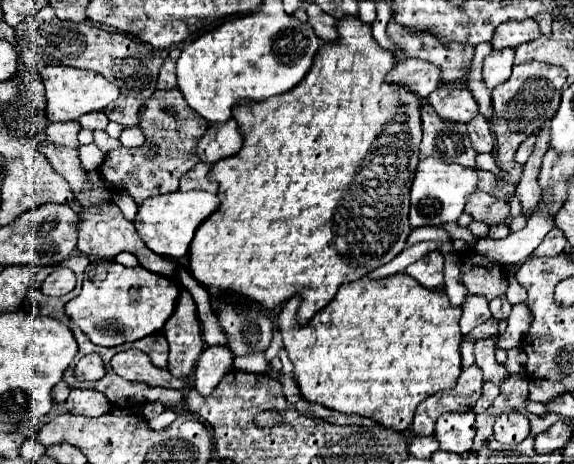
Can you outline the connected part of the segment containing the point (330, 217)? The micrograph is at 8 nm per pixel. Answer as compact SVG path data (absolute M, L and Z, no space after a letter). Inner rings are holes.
M343 18L337 22L339 40L337 42L321 42L321 48L315 56L313 68L303 78L301 86L293 88L287 94L273 96L261 102L253 102L251 106L237 106L233 112L233 118L237 120L237 126L243 134L243 148L239 154L219 160L211 166L207 178L211 182L219 184L219 200L221 206L215 214L211 214L201 228L197 228L197 234L193 238L193 246L189 248L189 272L191 276L205 286L211 296L221 298L223 292L239 294L243 298L249 298L261 306L265 306L267 312L279 308L289 298L299 296L301 306L297 310L297 322L307 324L319 310L323 310L329 300L337 294L339 286L345 282L353 282L363 278L365 274L373 272L377 266L387 264L393 260L407 244L407 236L411 232L407 212L409 212L409 190L413 172L419 162L419 142L421 142L421 118L419 118L419 98L413 92L407 92L401 86L387 84L383 78L385 74L395 66L395 58L389 50L383 50L377 46L377 42L371 36L371 26L363 24L359 18Z

